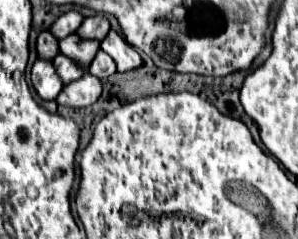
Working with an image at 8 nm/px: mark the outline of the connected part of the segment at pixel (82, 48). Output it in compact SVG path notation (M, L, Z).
M73 33L73 35L67 35L65 39L59 41L59 49L63 55L69 55L69 59L73 59L75 63L81 63L81 67L85 67L85 71L87 71L95 53L99 51L99 41L79 39Z

